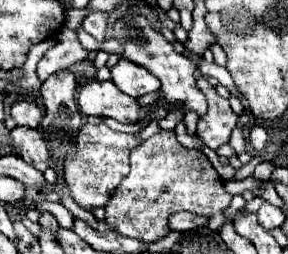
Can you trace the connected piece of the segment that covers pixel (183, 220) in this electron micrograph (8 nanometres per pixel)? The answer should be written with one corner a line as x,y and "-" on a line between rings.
176,213
170,217
170,229
174,231
190,231
194,227
204,227
208,225
208,217
196,215
196,213

